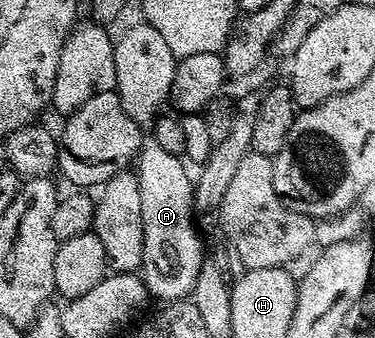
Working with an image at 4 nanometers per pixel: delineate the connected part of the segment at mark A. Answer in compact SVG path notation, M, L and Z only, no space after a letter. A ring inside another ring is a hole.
M152 134L143 135L142 148L136 157L136 175L140 182L140 210L144 226L141 277L149 297L173 302L189 297L199 271L206 262L204 246L194 224L193 179L186 174L183 159L157 145Z

